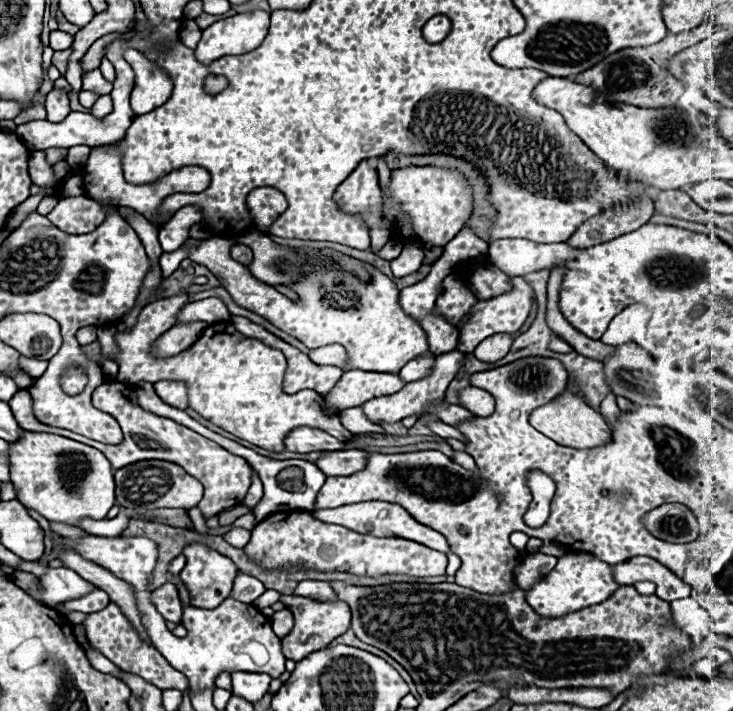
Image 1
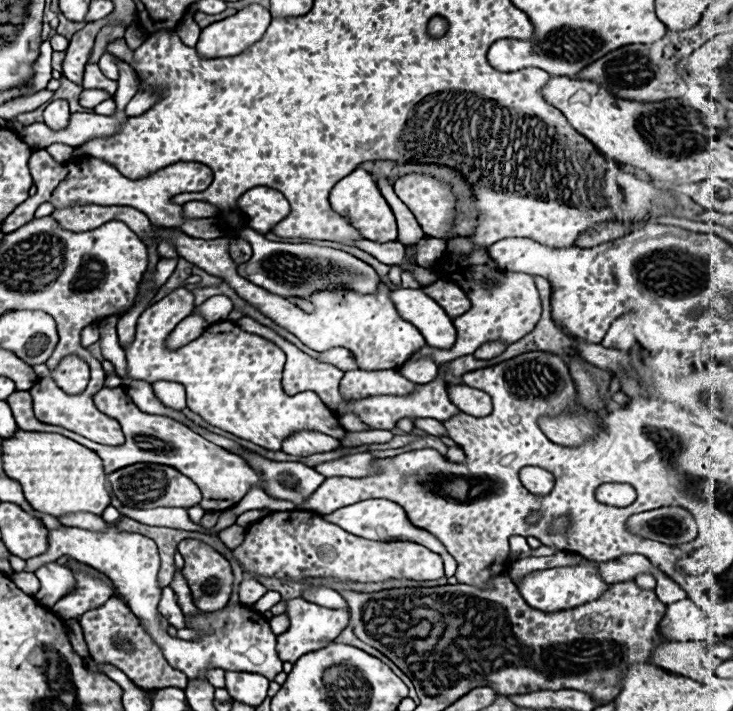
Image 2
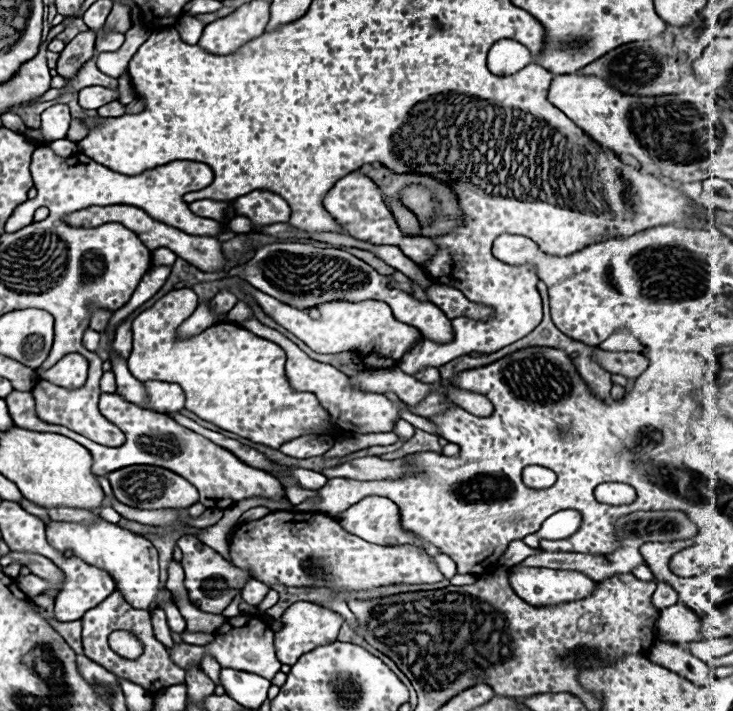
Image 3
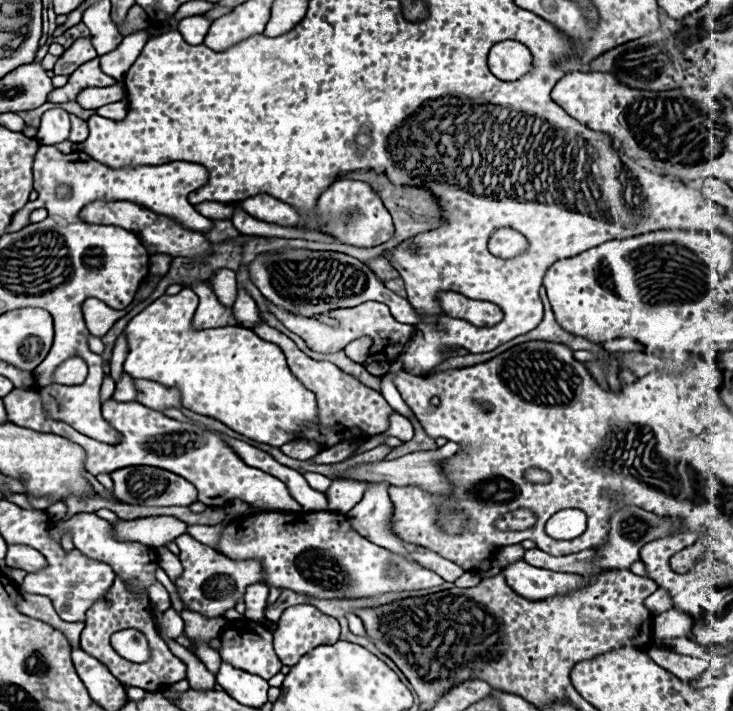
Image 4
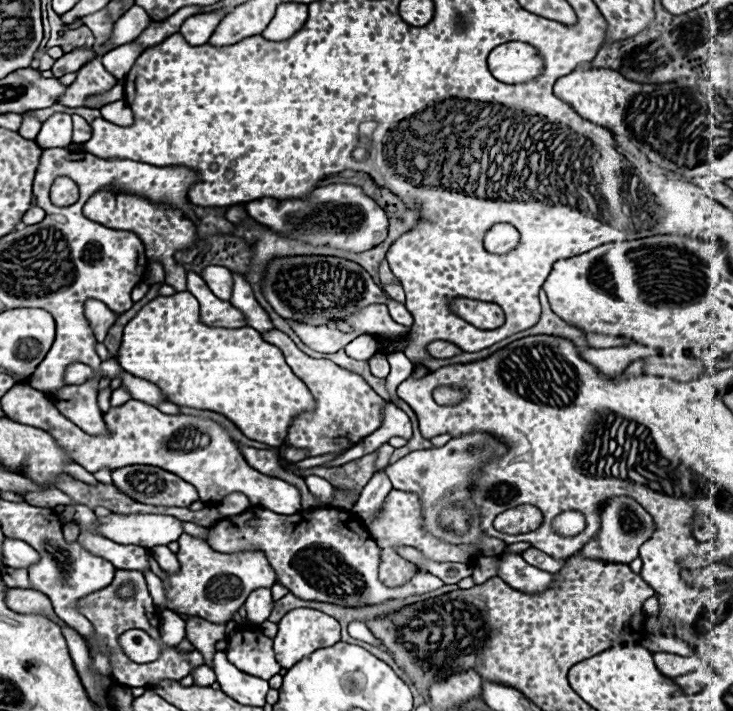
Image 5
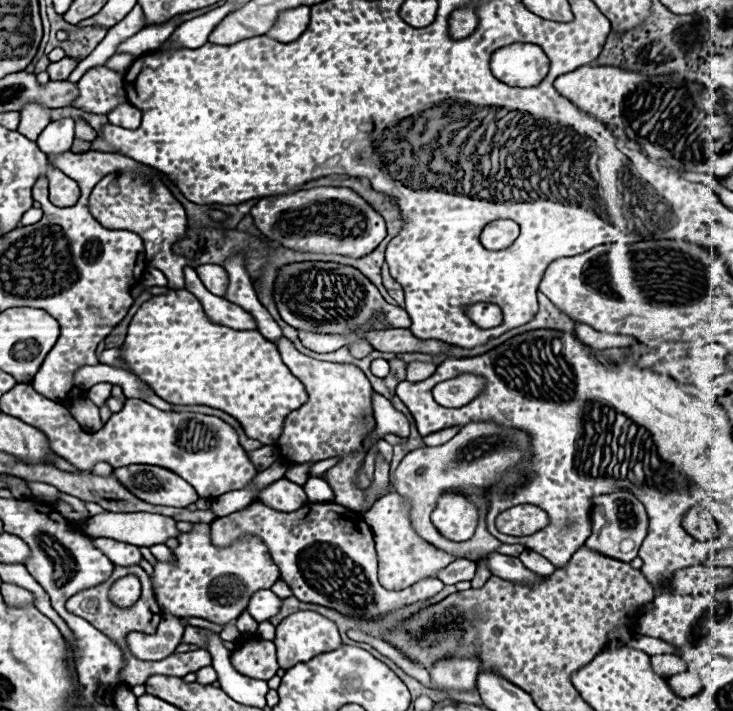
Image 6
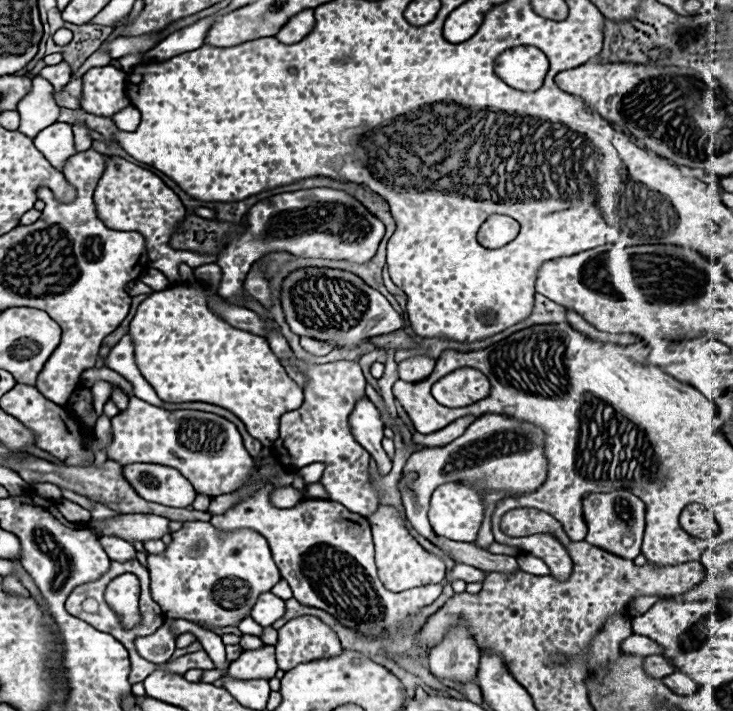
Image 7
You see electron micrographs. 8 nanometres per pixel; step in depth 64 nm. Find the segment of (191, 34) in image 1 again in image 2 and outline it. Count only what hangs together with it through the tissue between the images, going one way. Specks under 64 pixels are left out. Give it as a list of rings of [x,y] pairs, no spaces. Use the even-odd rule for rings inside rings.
[[[184,16],[184,18],[180,20],[178,28],[176,28],[178,36],[182,38],[182,42],[184,42],[186,46],[196,46],[198,36],[200,36],[200,30],[202,30],[202,28],[194,22],[192,16]]]

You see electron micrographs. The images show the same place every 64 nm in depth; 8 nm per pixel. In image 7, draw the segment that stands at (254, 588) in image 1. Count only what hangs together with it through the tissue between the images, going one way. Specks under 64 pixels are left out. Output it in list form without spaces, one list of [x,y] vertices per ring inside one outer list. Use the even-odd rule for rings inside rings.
[[[266,592],[258,598],[256,606],[252,608],[250,616],[254,622],[258,622],[260,626],[272,626],[276,620],[280,620],[286,612],[286,606],[284,606],[284,600],[274,596],[272,592]]]

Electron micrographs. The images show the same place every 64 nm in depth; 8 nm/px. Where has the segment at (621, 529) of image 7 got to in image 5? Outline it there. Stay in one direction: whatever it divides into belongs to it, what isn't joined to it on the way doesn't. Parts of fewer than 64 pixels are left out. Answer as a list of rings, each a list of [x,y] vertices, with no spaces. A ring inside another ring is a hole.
[[[612,496],[602,502],[600,510],[600,532],[584,546],[580,552],[588,558],[598,558],[606,562],[618,562],[618,564],[630,564],[634,558],[638,558],[638,548],[650,538],[654,532],[652,516],[630,496]]]

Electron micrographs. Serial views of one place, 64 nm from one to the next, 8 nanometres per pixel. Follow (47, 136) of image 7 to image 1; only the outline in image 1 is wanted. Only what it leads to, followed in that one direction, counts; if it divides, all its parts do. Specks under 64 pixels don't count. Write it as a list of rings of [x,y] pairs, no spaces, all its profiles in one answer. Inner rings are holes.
[[[50,90],[46,96],[46,120],[50,122],[62,122],[70,114],[68,96],[64,90]]]

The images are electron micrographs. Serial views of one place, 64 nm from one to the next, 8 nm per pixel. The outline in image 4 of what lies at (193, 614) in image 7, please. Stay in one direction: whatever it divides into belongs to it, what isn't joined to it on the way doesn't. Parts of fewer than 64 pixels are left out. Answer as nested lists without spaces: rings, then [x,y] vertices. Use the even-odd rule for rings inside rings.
[[[182,534],[182,538],[174,540],[180,548],[180,562],[184,566],[184,572],[180,578],[176,578],[176,590],[180,594],[180,600],[184,602],[186,610],[200,612],[208,618],[220,618],[226,614],[226,610],[234,608],[246,594],[246,588],[252,584],[264,584],[266,572],[262,568],[260,560],[232,560],[224,554],[216,552],[214,548],[200,544],[188,534]]]

